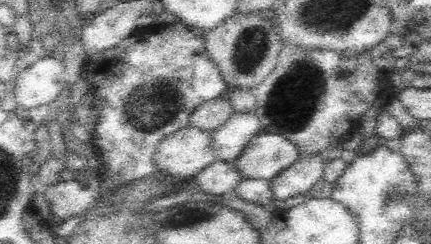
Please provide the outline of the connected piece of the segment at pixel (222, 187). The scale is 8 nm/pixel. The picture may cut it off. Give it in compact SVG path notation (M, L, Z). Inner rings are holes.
M213 161L199 174L194 175L197 184L195 191L202 197L207 194L232 193L242 179L240 172L236 169L235 162Z

